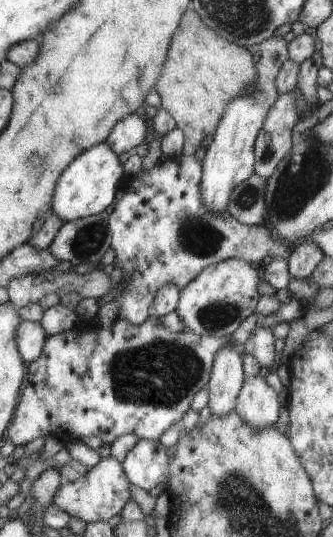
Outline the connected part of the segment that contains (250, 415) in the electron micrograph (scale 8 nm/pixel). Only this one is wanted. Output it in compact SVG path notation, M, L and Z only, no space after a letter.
M263 373L245 377L237 393L234 410L249 426L261 428L274 424L281 401L266 384Z

